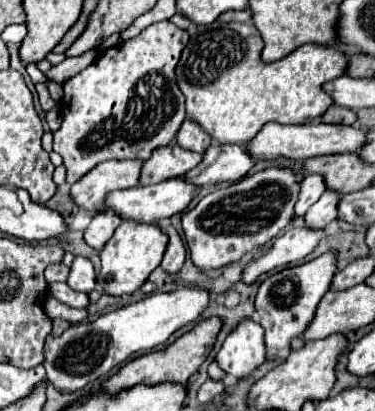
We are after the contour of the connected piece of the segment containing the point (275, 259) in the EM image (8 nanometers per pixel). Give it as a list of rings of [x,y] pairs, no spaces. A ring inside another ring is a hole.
[[[307,227],[289,229],[287,233],[283,233],[281,237],[275,239],[273,247],[265,255],[251,261],[243,269],[241,281],[245,285],[253,285],[259,279],[259,275],[263,275],[263,273],[269,273],[281,265],[301,261],[305,255],[309,255],[317,247],[317,243],[323,237],[325,237],[325,231],[311,231]]]

